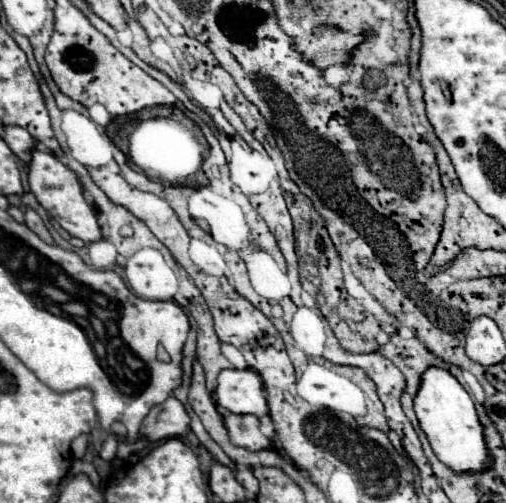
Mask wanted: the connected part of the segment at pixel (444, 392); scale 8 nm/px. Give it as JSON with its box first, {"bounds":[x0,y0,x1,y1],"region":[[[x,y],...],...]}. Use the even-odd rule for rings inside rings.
{"bounds":[413,366,489,472],"region":[[[429,366],[421,374],[419,390],[413,400],[413,410],[417,414],[421,430],[427,434],[427,440],[435,456],[455,472],[479,470],[489,462],[489,452],[483,442],[483,428],[479,424],[475,406],[465,388],[457,382],[453,374],[443,368]]]}

